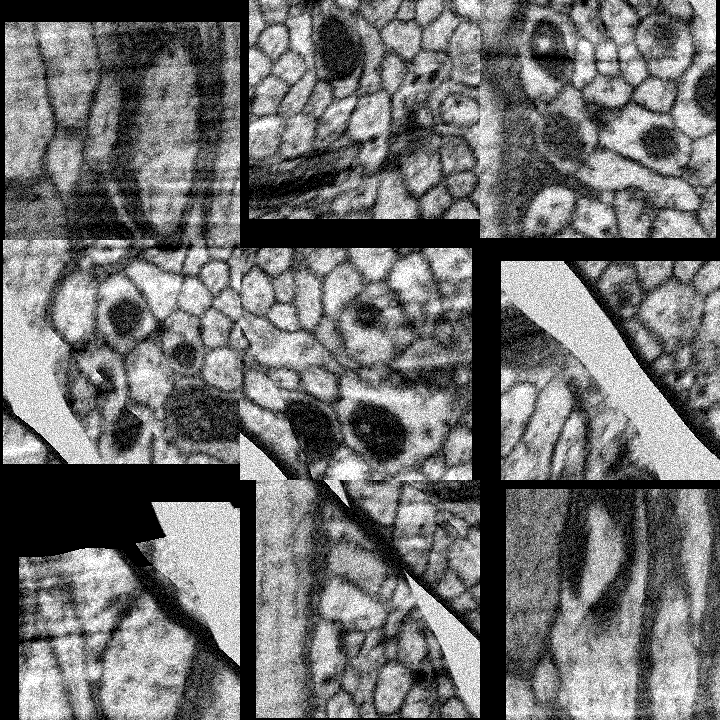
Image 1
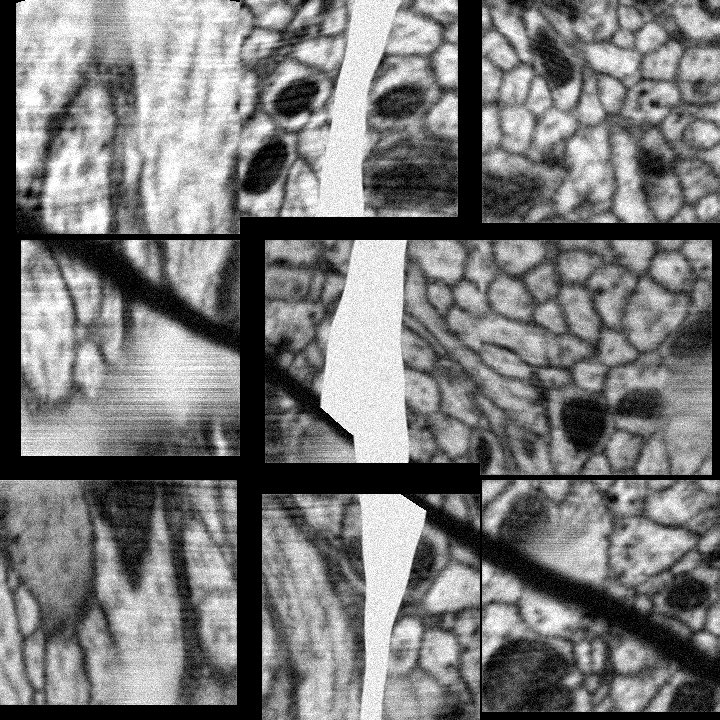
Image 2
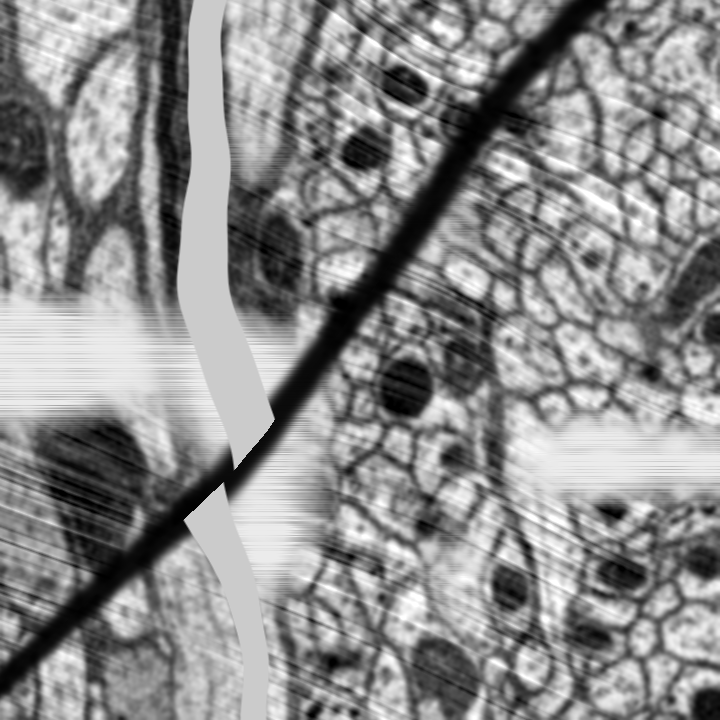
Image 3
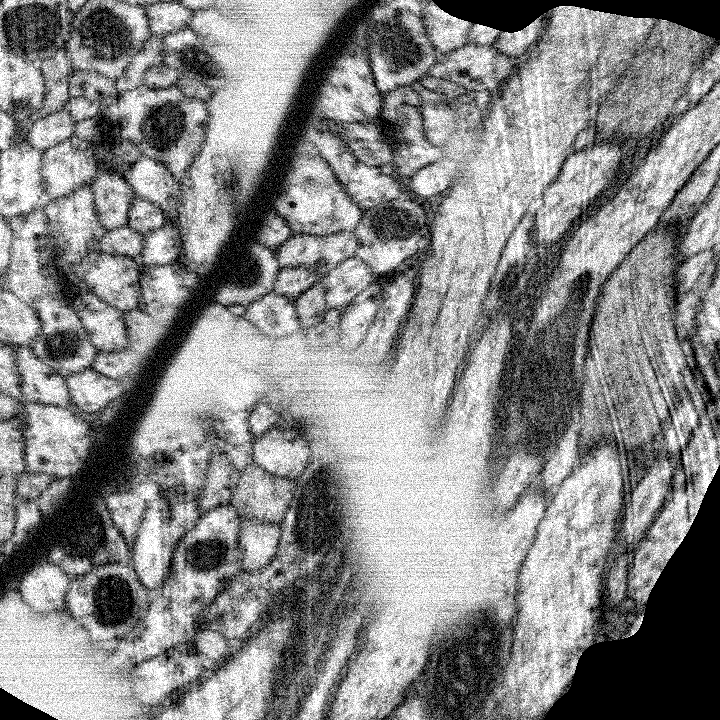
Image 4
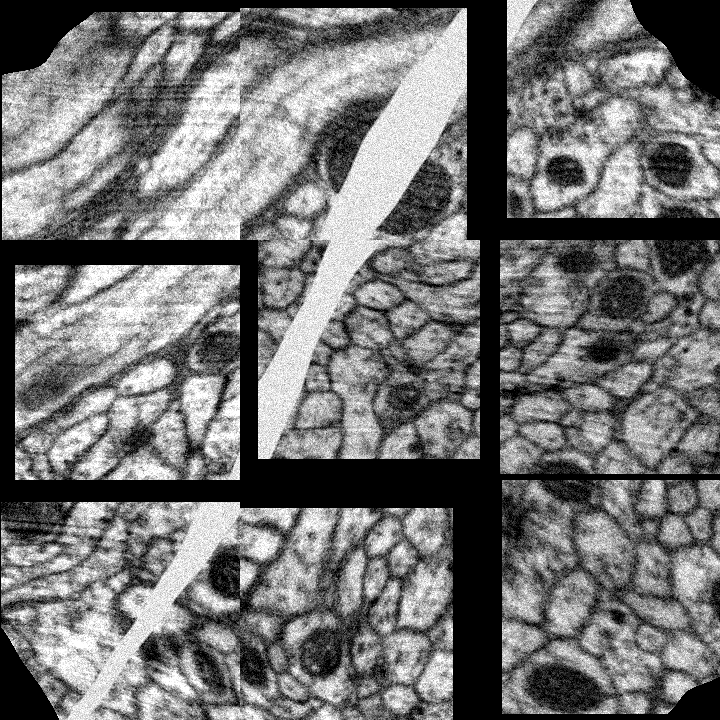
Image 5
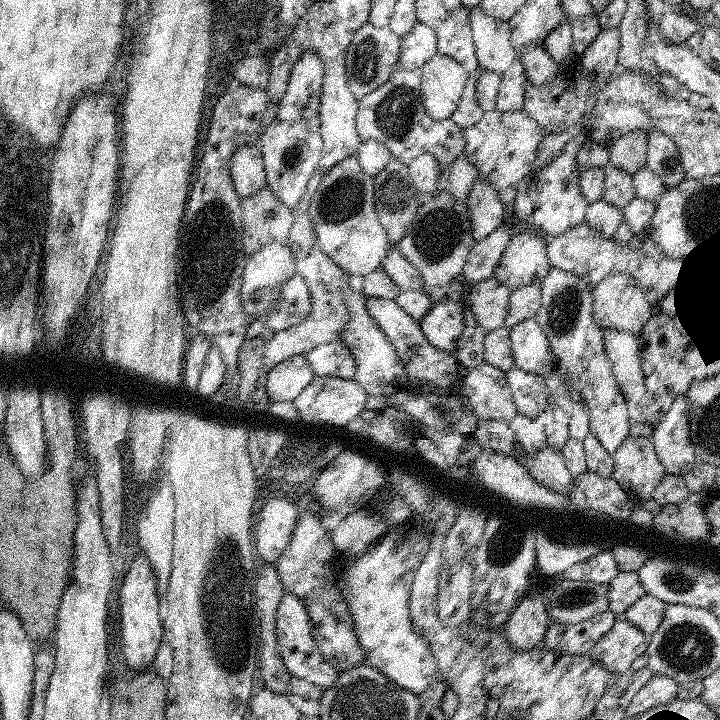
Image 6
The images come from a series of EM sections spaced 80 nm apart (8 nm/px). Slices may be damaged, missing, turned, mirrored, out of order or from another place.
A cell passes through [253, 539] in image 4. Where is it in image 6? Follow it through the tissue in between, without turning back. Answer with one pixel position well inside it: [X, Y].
[248, 169]

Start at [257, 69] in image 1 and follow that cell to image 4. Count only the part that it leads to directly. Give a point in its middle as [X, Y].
[44, 587]

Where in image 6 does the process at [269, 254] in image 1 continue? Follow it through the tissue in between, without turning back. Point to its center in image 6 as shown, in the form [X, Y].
[488, 216]

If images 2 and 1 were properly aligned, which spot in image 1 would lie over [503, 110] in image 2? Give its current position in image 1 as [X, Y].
[238, 352]

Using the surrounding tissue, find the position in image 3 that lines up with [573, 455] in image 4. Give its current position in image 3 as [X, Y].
[24, 427]

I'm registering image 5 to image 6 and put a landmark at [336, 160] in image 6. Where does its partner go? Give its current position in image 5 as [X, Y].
[601, 209]

